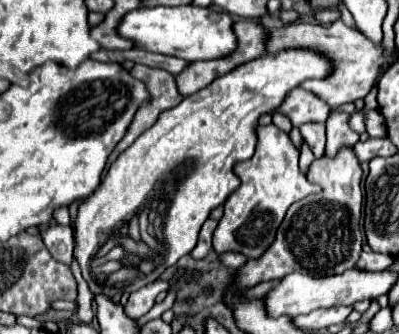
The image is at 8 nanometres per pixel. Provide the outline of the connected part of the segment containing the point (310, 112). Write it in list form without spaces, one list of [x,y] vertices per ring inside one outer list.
[[[291,89],[287,93],[287,97],[283,99],[283,103],[275,109],[275,113],[287,115],[293,123],[293,127],[299,127],[303,123],[309,121],[319,121],[325,123],[329,117],[329,105],[325,101],[321,101],[319,97],[315,97],[313,93],[305,91],[305,89]]]

